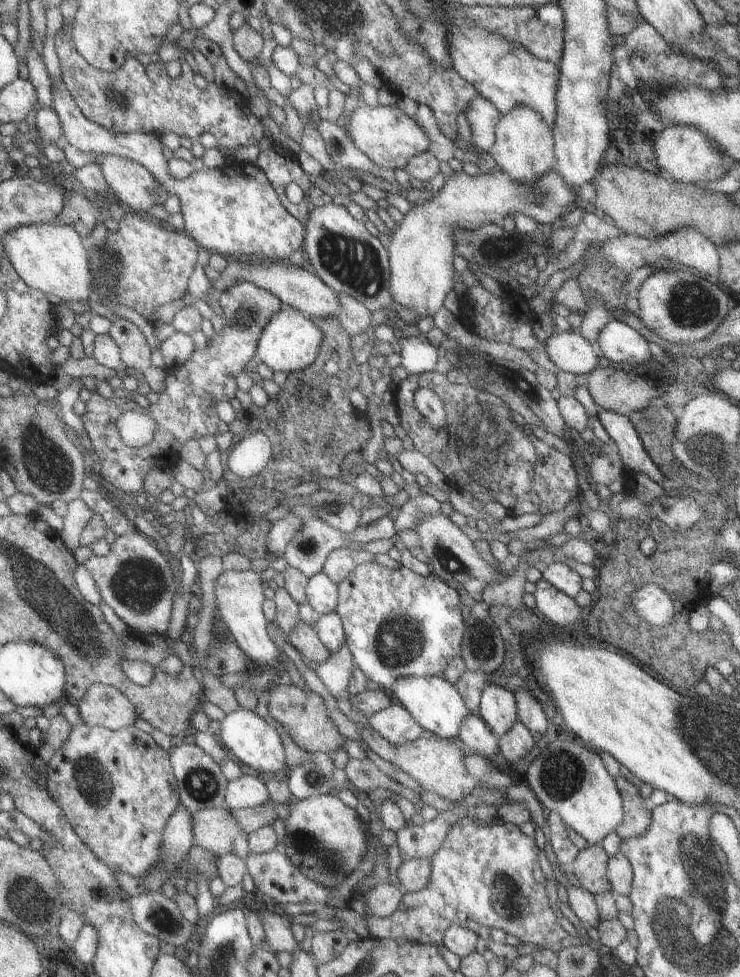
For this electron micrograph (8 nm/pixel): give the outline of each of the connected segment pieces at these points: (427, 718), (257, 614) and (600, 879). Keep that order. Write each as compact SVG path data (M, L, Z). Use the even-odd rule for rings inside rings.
M438 675L402 678L392 686L390 694L394 701L410 712L410 716L423 730L430 730L433 735L442 739L457 739L462 722L471 714L466 708L465 700L458 694L458 689Z
M252 569L245 571L223 570L222 574L216 579L214 586L216 610L220 612L222 620L226 622L228 634L242 648L242 652L248 656L248 660L255 670L275 664L281 654L279 648L274 645L274 642L268 636L266 624L269 620L262 610L262 603L266 599L264 589L271 574L272 571L262 573Z
M590 845L578 853L569 868L585 891L602 894L612 890L606 874L609 858L602 845Z

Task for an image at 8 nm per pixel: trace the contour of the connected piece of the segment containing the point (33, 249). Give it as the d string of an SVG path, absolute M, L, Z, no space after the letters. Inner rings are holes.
M54 222L26 224L26 226L20 226L8 232L2 238L2 248L6 251L6 256L8 256L12 268L28 286L38 289L44 294L54 294L54 296L58 296L60 300L66 300L66 302L68 300L90 301L94 290L94 280L88 260L89 251L84 246L83 237L72 226L58 225Z

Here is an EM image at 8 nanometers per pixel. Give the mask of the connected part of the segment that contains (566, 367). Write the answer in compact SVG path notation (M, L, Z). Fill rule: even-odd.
M558 330L545 343L547 356L560 371L588 374L599 366L592 344L574 331Z

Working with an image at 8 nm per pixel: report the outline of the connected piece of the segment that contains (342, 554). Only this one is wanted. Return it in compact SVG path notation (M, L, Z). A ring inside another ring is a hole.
M338 547L328 554L328 558L322 567L321 572L326 574L332 582L338 584L342 582L358 564L368 564L368 562L376 562L374 556L370 552L362 548L354 550L354 548Z

